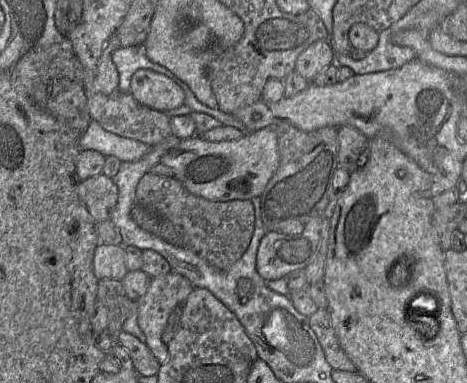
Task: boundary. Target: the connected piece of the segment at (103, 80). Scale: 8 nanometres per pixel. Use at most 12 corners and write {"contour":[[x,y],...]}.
{"contour":[[114,33],[104,46],[94,87],[105,95],[119,91],[112,53],[120,47]]}

